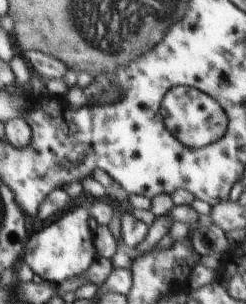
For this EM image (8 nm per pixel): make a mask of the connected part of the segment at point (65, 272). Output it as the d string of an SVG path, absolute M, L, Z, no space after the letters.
M76 206L70 211L64 212L64 215L57 221L54 221L48 227L44 227L42 231L36 229L36 233L32 237L28 237L25 243L25 255L23 260L28 264L36 275L40 275L44 280L50 280L61 284L66 279L77 276L86 271L92 262L97 258L97 250L94 247L93 232L90 231L88 226L88 219L91 217L88 211L81 206Z

